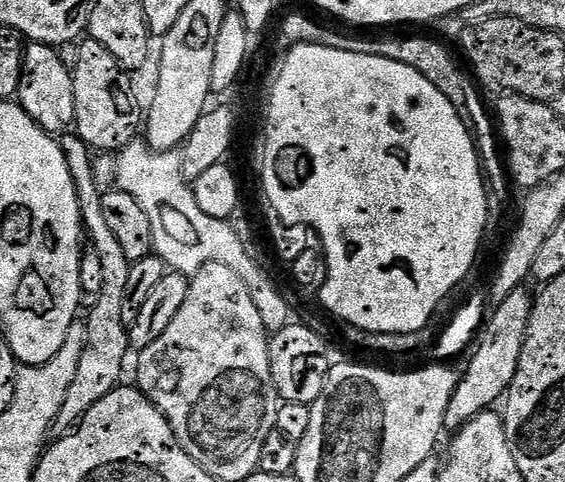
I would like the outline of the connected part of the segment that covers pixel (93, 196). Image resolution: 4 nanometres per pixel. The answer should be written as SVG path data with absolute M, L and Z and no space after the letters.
M76 134L63 135L60 143L64 162L68 162L68 174L72 174L72 182L76 186L78 205L82 211L82 226L88 237L89 247L90 244L94 247L92 256L100 260L101 273L104 274L99 298L85 317L84 354L80 358L80 366L76 366L76 378L72 378L72 386L68 386L68 398L64 398L64 406L60 406L56 421L57 431L66 434L88 414L88 410L92 410L92 406L96 406L96 402L100 402L100 398L104 398L104 394L123 383L122 367L126 364L126 355L131 355L132 352L128 326L124 322L124 294L128 290L131 263L124 254L124 249L118 245L116 237L112 235L111 228L104 223L103 189L98 188L98 176L94 173L95 157L91 148Z

